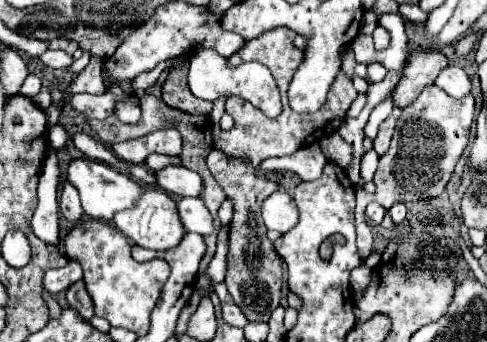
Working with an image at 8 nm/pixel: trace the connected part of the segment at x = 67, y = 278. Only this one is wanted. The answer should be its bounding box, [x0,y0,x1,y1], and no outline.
[43,259,81,295]

